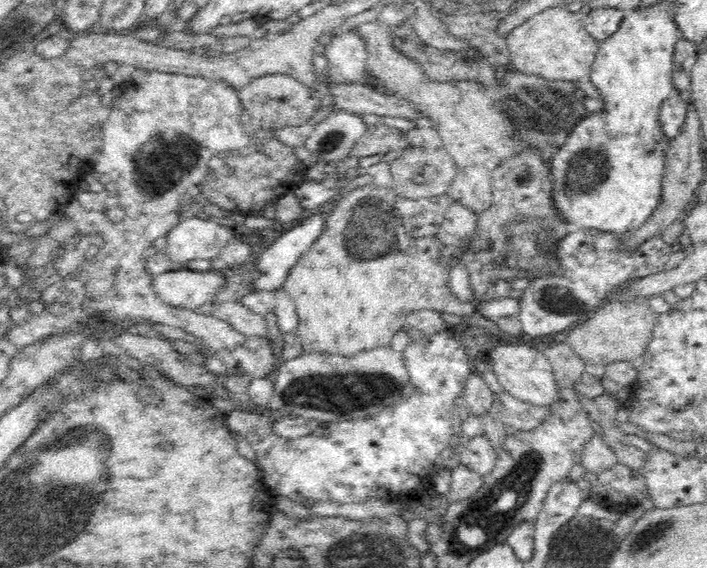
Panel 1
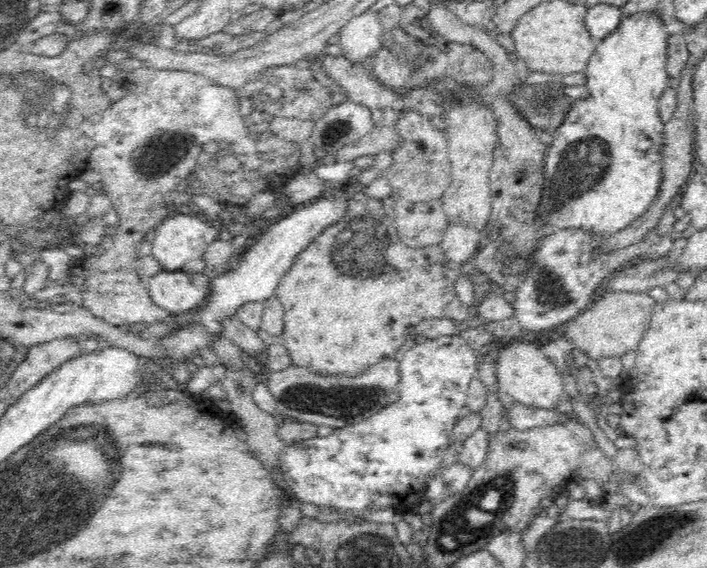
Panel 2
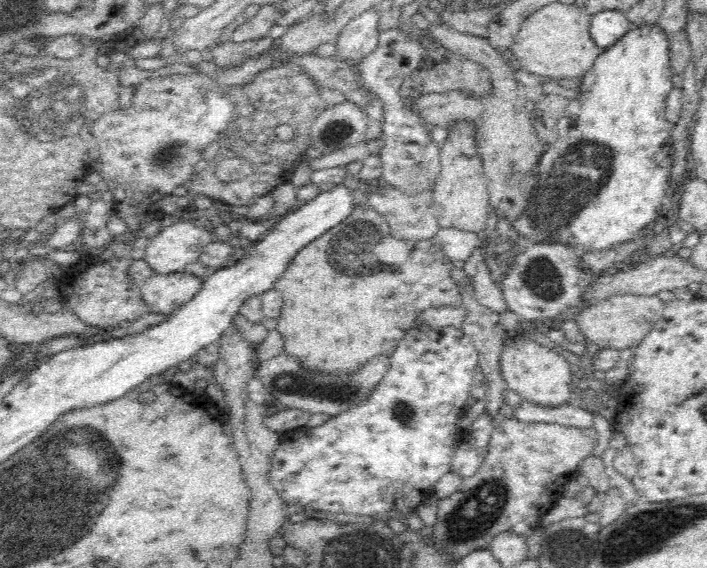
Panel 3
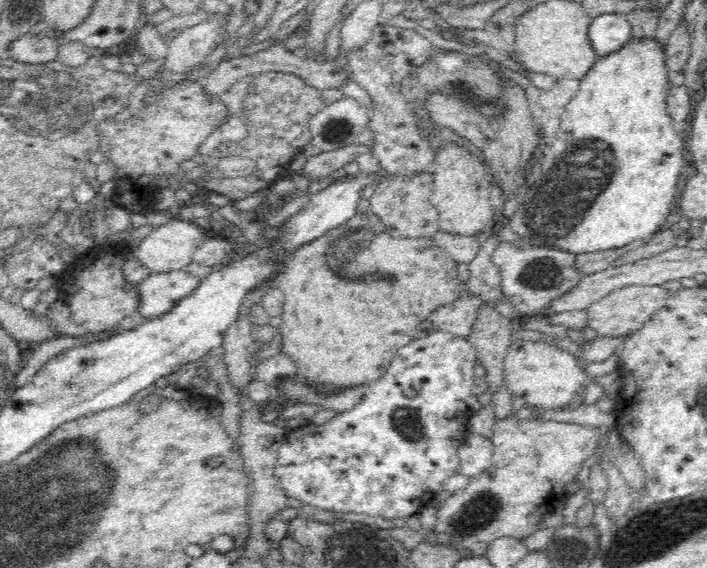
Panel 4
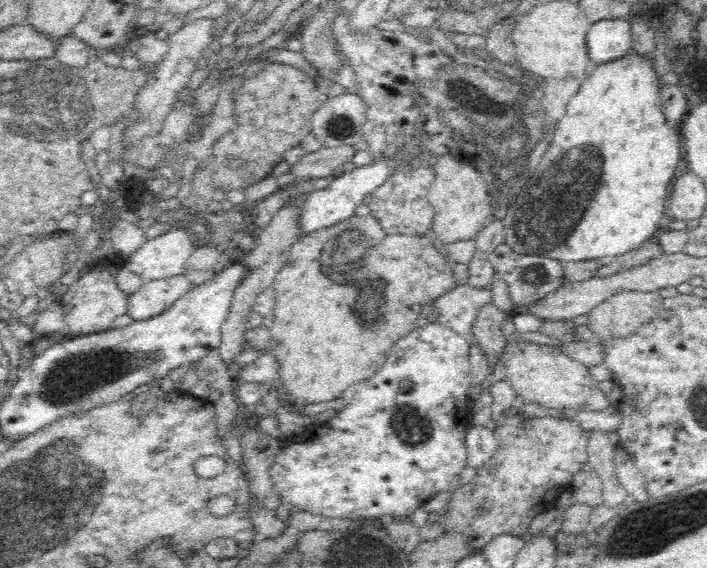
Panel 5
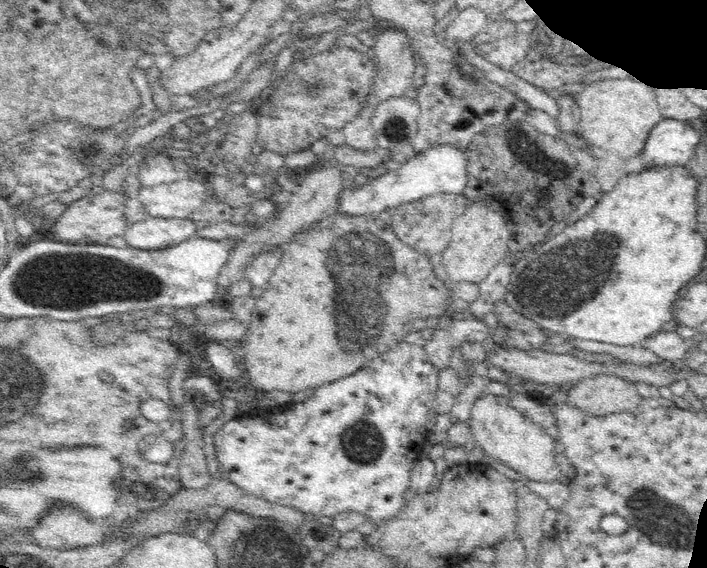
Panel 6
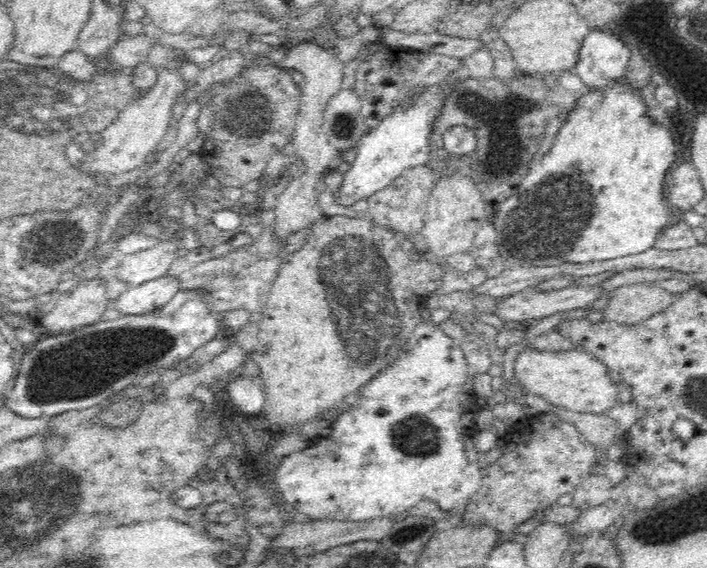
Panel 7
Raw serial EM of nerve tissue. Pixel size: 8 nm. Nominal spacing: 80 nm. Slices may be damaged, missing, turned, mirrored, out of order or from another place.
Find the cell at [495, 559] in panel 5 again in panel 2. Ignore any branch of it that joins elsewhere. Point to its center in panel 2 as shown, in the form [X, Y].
[507, 548]

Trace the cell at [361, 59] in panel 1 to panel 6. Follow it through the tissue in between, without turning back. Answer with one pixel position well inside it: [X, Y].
[469, 22]

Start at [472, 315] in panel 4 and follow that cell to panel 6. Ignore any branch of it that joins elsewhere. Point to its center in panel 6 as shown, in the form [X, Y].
[451, 333]

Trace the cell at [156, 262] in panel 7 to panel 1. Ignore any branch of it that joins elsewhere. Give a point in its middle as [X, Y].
[204, 238]

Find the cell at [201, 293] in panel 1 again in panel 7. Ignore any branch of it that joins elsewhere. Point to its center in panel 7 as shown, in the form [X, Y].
[143, 299]

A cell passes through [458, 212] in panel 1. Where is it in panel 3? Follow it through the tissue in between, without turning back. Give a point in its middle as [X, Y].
[459, 246]

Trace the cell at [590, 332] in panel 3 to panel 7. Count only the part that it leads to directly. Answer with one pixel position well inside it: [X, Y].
[634, 304]

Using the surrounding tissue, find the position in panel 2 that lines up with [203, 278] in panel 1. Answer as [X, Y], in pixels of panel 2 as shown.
[194, 280]

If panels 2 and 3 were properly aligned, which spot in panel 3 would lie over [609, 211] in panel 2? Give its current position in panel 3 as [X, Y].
[609, 220]

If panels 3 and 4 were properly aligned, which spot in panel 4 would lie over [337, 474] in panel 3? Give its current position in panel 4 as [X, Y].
[337, 471]

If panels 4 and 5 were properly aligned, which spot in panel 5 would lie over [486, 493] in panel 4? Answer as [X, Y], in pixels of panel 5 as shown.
[487, 489]

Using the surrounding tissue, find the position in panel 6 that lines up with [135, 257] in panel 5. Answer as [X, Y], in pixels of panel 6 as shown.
[156, 188]

